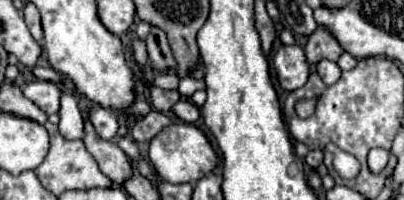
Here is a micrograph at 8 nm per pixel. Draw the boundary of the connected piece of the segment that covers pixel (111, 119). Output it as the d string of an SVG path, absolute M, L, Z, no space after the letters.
M89 106L87 108L87 118L93 124L95 132L103 140L113 140L117 132L117 114L113 110L101 108L101 106Z

